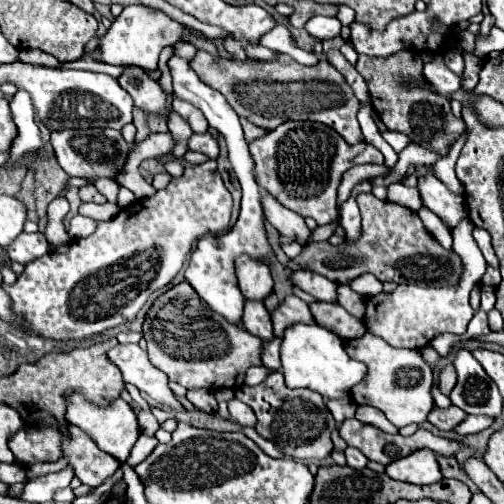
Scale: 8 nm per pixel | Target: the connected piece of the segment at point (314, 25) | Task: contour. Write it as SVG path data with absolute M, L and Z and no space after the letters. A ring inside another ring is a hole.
M312 16L310 22L306 22L306 32L318 40L328 40L328 38L336 38L340 34L342 24L336 18L330 16Z

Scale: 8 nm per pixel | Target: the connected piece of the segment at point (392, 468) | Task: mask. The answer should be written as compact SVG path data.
M428 448L412 452L404 460L394 460L394 464L386 466L386 474L394 480L422 484L422 486L442 480L436 456Z

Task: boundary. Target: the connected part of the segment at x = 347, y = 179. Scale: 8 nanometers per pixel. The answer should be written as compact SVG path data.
M362 164L362 166L350 168L350 170L344 174L342 184L340 184L340 188L338 188L338 204L342 204L342 202L350 196L352 188L354 188L354 184L358 184L358 180L362 182L362 180L366 180L366 178L384 176L388 174L388 170L390 170L390 168L386 168L386 166L372 166L372 164Z

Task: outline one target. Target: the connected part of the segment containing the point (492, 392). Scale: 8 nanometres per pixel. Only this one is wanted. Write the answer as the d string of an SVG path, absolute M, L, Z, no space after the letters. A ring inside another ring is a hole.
M460 350L454 356L454 366L458 382L448 394L450 402L474 416L498 418L502 414L502 396L474 356L468 350Z

